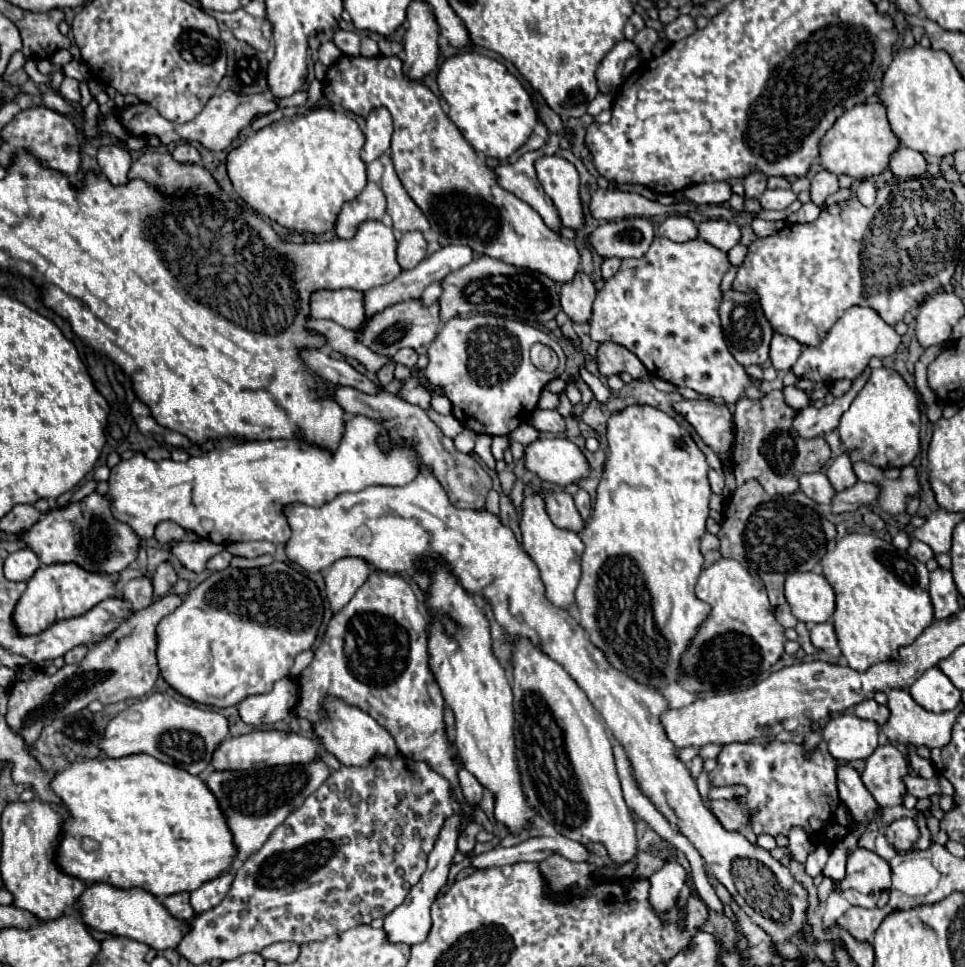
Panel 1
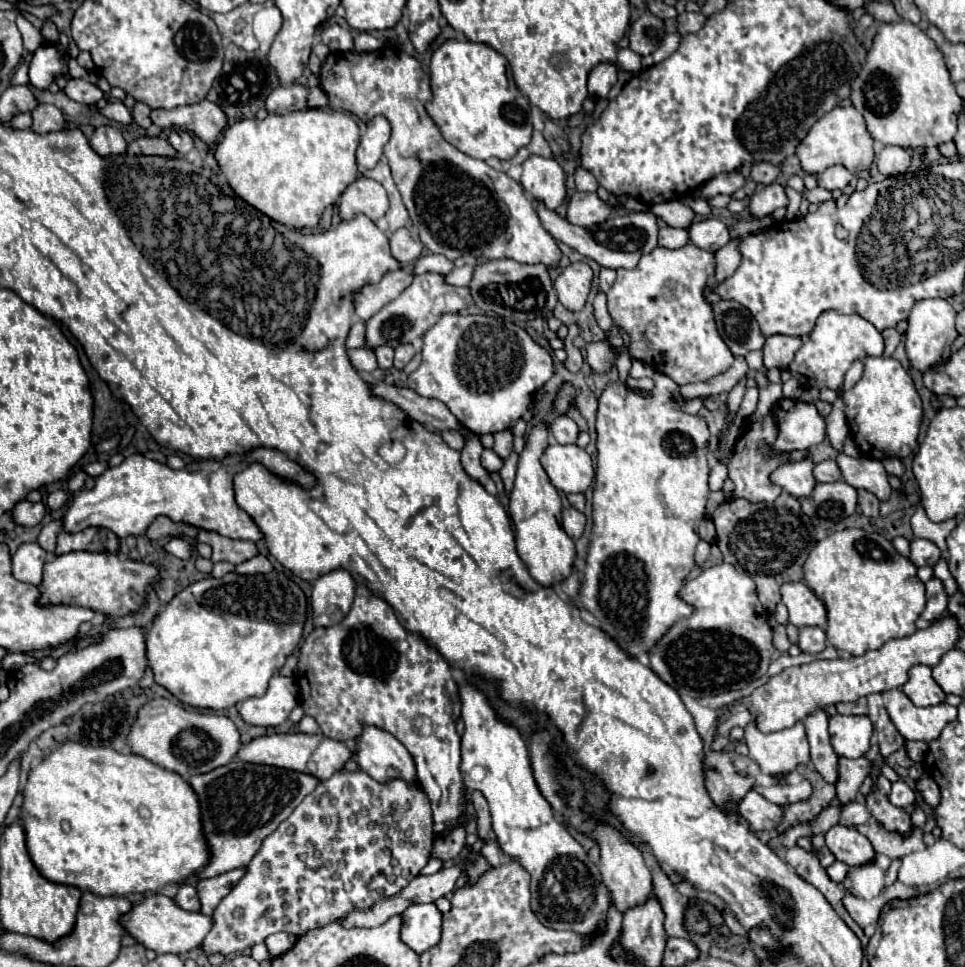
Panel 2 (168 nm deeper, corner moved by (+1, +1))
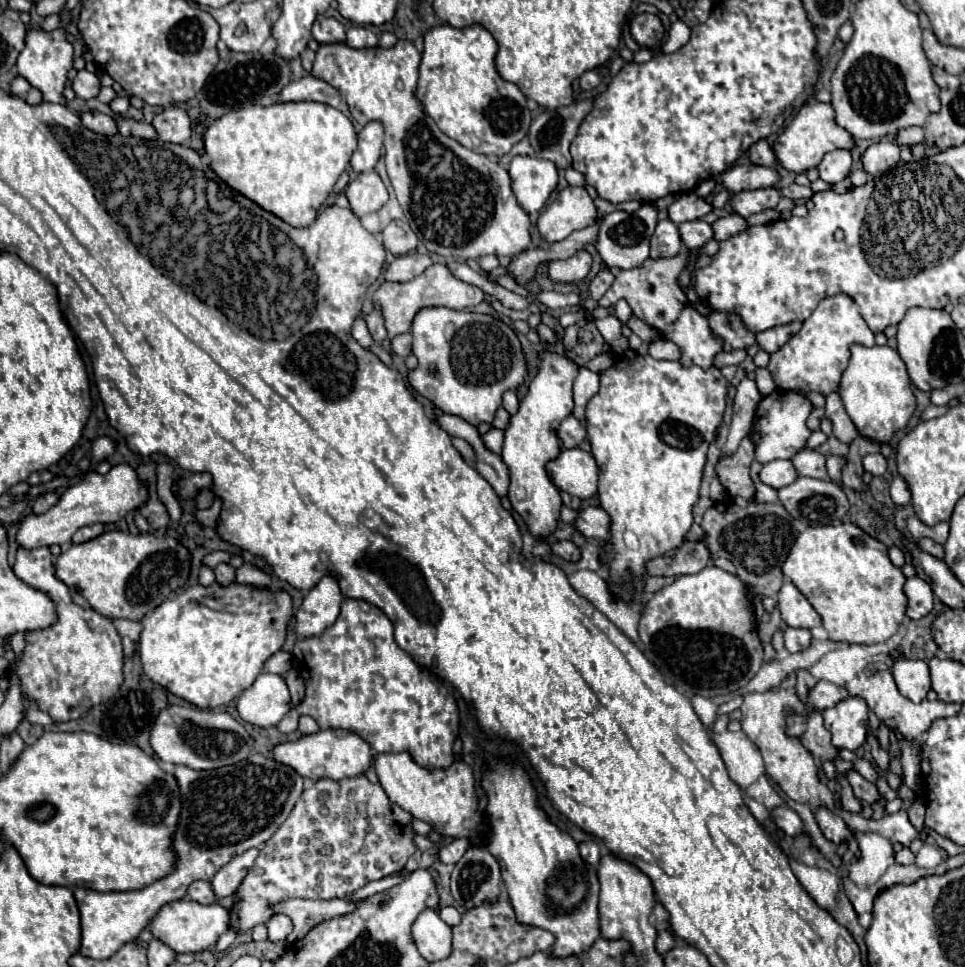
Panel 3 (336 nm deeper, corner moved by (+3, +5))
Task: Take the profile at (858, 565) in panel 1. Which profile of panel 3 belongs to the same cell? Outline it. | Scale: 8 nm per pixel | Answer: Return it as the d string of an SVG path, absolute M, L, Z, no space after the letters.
M852 523L828 525L828 527L808 527L798 533L796 543L792 543L792 551L782 567L784 575L800 589L800 593L810 601L810 605L822 617L822 625L828 631L832 641L846 643L884 643L888 641L900 627L906 617L906 595L902 591L906 577L898 567L890 563L888 549L864 533L860 527Z

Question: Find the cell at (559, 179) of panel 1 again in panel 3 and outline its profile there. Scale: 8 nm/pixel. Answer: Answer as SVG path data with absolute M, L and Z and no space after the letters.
M514 157L508 173L516 201L526 213L540 211L558 183L554 163L538 157Z

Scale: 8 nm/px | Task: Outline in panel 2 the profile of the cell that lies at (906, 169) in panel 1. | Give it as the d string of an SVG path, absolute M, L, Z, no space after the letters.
M884 147L882 153L876 157L878 171L884 175L902 175L908 171L912 163L912 157L906 149L902 147Z

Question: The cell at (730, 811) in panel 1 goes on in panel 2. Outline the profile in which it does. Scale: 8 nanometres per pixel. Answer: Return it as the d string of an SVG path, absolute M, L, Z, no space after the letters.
M750 791L744 795L744 799L734 807L738 815L750 825L750 831L772 831L776 823L782 819L782 809L768 799L764 799L760 793Z

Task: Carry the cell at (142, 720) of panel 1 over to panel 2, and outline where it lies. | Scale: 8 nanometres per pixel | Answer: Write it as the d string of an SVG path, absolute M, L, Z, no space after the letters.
M158 697L142 705L134 727L130 727L130 735L126 735L126 743L132 753L138 753L156 765L186 777L208 773L230 763L240 749L240 735L236 725L226 715L200 713Z

